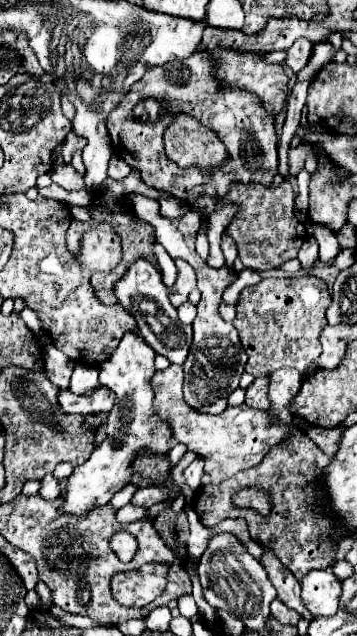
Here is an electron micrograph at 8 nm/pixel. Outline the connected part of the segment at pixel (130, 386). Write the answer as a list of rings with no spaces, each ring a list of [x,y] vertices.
[[[125,333],[113,355],[99,365],[101,385],[109,387],[117,397],[113,409],[109,411],[107,437],[95,449],[89,461],[77,465],[69,475],[67,487],[61,493],[63,505],[59,507],[59,513],[85,517],[99,505],[109,503],[111,497],[131,481],[127,465],[131,463],[131,457],[135,457],[139,449],[149,449],[149,453],[169,453],[171,431],[167,429],[167,425],[163,425],[163,421],[155,417],[155,411],[151,409],[153,389],[149,385],[149,379],[155,373],[153,359],[155,351],[151,349],[151,345],[147,345],[147,341],[143,341],[143,337],[139,337],[139,333]]]

